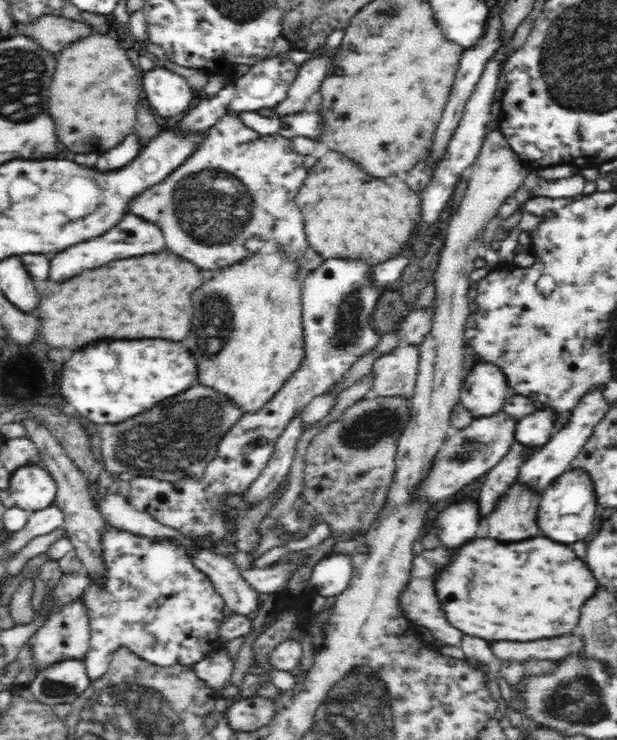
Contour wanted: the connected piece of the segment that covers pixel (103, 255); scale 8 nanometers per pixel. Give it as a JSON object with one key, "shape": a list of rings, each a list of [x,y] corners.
{"shape":[[[126,214],[117,223],[112,228],[108,228],[106,232],[91,237],[90,240],[78,242],[76,246],[70,246],[70,248],[62,250],[60,254],[56,253],[55,258],[50,261],[50,264],[52,264],[52,278],[66,278],[66,276],[82,272],[84,268],[102,266],[102,264],[106,264],[110,260],[118,260],[118,258],[160,254],[166,248],[162,232],[158,228],[154,228],[155,224],[146,222],[137,216]]]}

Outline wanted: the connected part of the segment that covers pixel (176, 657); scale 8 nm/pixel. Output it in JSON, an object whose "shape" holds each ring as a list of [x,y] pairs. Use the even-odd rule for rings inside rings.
{"shape":[[[113,527],[104,534],[102,545],[107,570],[105,586],[100,589],[93,582],[83,594],[90,606],[91,640],[88,653],[82,662],[91,681],[98,680],[108,670],[111,654],[120,644],[160,665],[175,662],[191,665],[200,660],[202,655],[215,649],[216,646],[212,644],[218,636],[215,628],[225,603],[206,576],[190,564],[179,546],[167,540],[150,542]]]}

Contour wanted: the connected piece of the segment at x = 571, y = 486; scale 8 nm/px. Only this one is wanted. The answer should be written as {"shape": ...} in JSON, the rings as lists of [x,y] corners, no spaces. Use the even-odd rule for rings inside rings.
{"shape":[[[568,470],[558,476],[550,486],[546,487],[544,494],[540,495],[536,522],[546,538],[562,544],[572,544],[592,532],[594,518],[598,512],[597,500],[589,476],[583,470]]]}

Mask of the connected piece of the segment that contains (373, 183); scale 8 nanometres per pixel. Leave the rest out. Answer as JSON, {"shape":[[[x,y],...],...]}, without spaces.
{"shape":[[[328,150],[328,152],[326,152],[324,156],[320,156],[312,166],[306,168],[306,174],[299,184],[295,199],[298,205],[300,205],[302,214],[304,215],[305,234],[309,248],[318,254],[318,256],[321,256],[323,259],[326,257],[362,255],[372,259],[374,264],[378,264],[380,261],[390,258],[390,256],[398,252],[398,249],[410,238],[411,231],[414,230],[414,226],[416,226],[415,220],[417,219],[420,206],[419,192],[410,187],[401,174],[387,176],[386,178],[374,175],[370,176],[370,174],[366,172],[366,168],[362,168],[354,158],[350,158],[350,156],[346,156],[344,152],[338,152],[338,150]]]}

